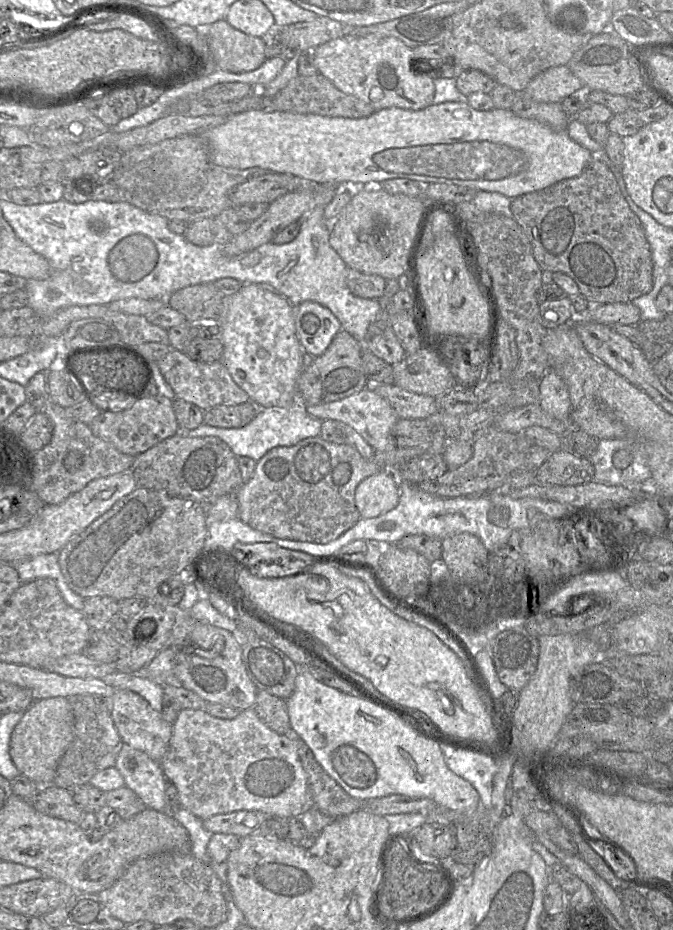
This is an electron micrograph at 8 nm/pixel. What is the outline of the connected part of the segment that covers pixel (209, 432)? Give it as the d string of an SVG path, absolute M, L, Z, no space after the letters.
M289 405L282 408L260 409L256 417L241 428L220 428L202 424L189 430L178 428L177 435L182 437L215 436L224 441L237 457L250 457L259 461L269 450L279 446L293 446L299 441L319 436L322 420L319 420L305 410L305 405Z

